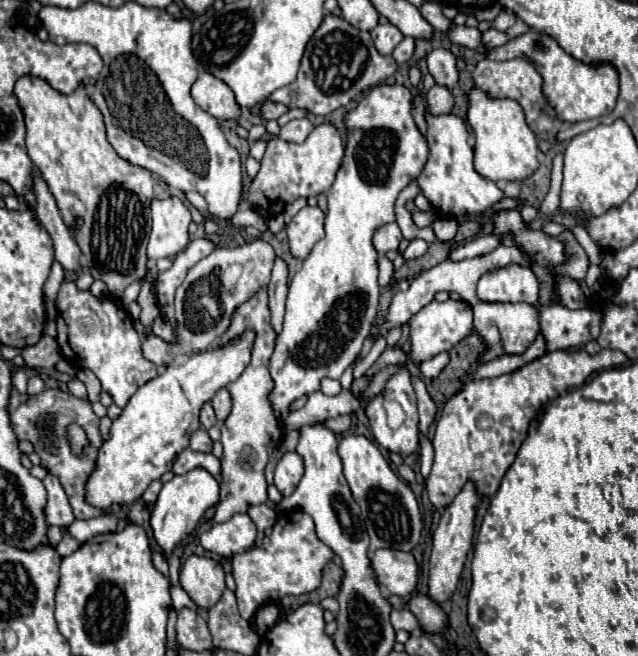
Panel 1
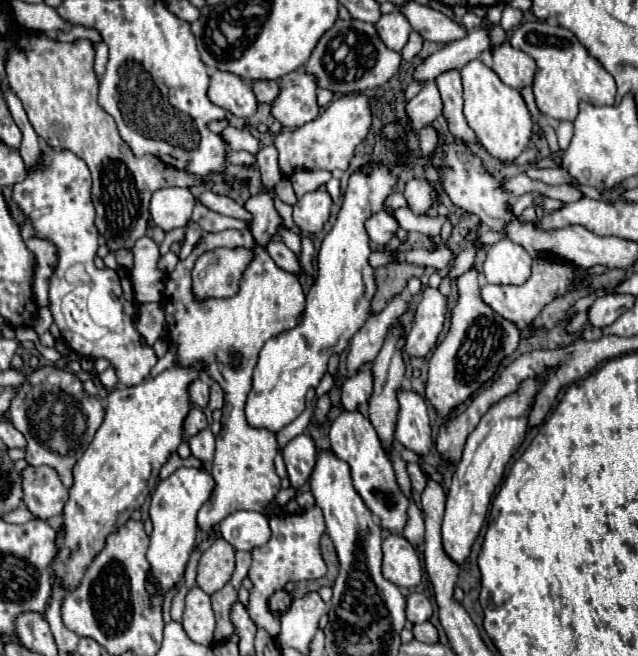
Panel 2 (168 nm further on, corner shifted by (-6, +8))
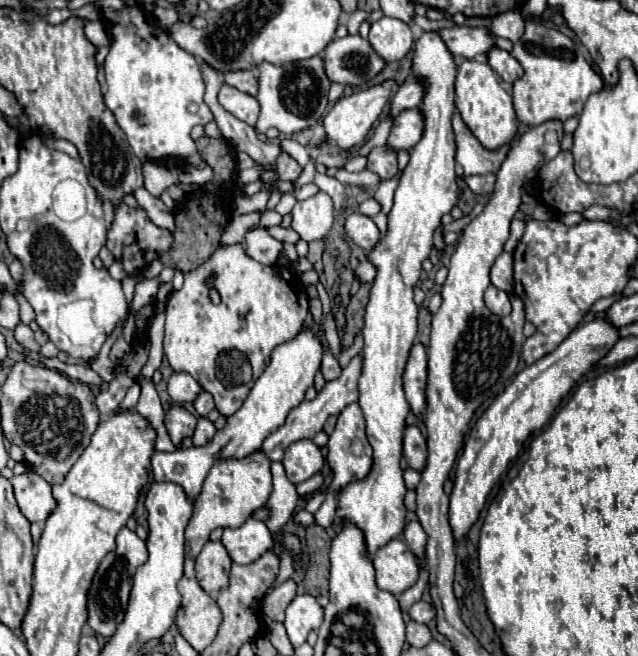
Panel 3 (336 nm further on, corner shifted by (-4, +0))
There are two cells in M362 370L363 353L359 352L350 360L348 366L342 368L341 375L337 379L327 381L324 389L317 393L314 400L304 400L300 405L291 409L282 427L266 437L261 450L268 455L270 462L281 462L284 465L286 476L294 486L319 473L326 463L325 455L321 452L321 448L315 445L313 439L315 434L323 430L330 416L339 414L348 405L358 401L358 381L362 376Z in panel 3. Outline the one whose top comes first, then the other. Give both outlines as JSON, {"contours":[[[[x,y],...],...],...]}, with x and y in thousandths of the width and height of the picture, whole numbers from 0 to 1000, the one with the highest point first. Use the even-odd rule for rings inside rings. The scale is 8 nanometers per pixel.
{"contours":[[[[563,537],[549,549],[545,558],[536,561],[534,572],[528,578],[513,581],[508,593],[500,596],[492,610],[476,610],[470,617],[455,625],[448,643],[442,651],[433,654],[429,660],[423,660],[417,666],[409,686],[420,694],[423,704],[440,704],[445,691],[456,675],[472,672],[472,669],[491,671],[494,662],[506,655],[513,639],[520,633],[528,633],[538,627],[545,617],[558,614],[563,607],[561,581],[567,573],[569,564],[569,538]]],[[[472,669],[450,681],[440,706],[445,709],[453,733],[466,741],[500,721],[511,701],[492,671]]]]}

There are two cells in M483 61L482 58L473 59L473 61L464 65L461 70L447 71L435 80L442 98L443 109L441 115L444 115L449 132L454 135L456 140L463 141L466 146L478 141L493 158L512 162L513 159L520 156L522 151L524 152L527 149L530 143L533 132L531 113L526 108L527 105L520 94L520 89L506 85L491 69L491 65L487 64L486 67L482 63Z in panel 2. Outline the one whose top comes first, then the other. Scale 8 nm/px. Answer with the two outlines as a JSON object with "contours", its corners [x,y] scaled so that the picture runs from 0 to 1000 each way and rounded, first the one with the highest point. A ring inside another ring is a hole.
{"contours":[[[[755,88],[741,90],[741,93],[737,93],[719,107],[726,131],[726,174],[734,192],[743,200],[749,216],[754,218],[757,226],[771,236],[773,241],[777,239],[785,245],[803,247],[804,242],[815,238],[818,230],[821,232],[826,227],[831,218],[835,201],[832,172],[824,165],[826,160],[815,143],[815,136],[793,130],[793,127],[781,117],[777,110],[770,105],[770,99],[763,98],[762,102],[762,99],[755,96],[757,93],[759,90]]],[[[719,107],[701,108],[682,122],[693,149],[693,172],[704,201],[730,223],[748,218],[743,200],[737,197],[726,174],[726,131]]]]}

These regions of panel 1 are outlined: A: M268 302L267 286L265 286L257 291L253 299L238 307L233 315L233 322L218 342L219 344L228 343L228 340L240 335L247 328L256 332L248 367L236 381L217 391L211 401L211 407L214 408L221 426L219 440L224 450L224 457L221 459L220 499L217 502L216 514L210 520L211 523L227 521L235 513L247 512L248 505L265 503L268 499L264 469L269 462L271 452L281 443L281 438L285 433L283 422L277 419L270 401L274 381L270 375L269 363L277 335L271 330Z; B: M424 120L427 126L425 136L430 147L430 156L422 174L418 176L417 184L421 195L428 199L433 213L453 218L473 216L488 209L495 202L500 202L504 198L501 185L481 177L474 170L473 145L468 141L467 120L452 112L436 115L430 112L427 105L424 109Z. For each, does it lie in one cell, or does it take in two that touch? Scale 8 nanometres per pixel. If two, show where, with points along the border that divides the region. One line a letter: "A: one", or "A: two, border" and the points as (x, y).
A: two, border (226, 388), (231, 397), (231, 411), (220, 423)
B: one

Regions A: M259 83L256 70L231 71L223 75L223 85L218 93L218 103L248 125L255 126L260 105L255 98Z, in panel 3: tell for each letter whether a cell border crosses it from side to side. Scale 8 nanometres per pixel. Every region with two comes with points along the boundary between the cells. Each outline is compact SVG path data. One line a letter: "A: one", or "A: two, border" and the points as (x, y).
A: two, border (223, 82), (225, 81), (254, 97)

